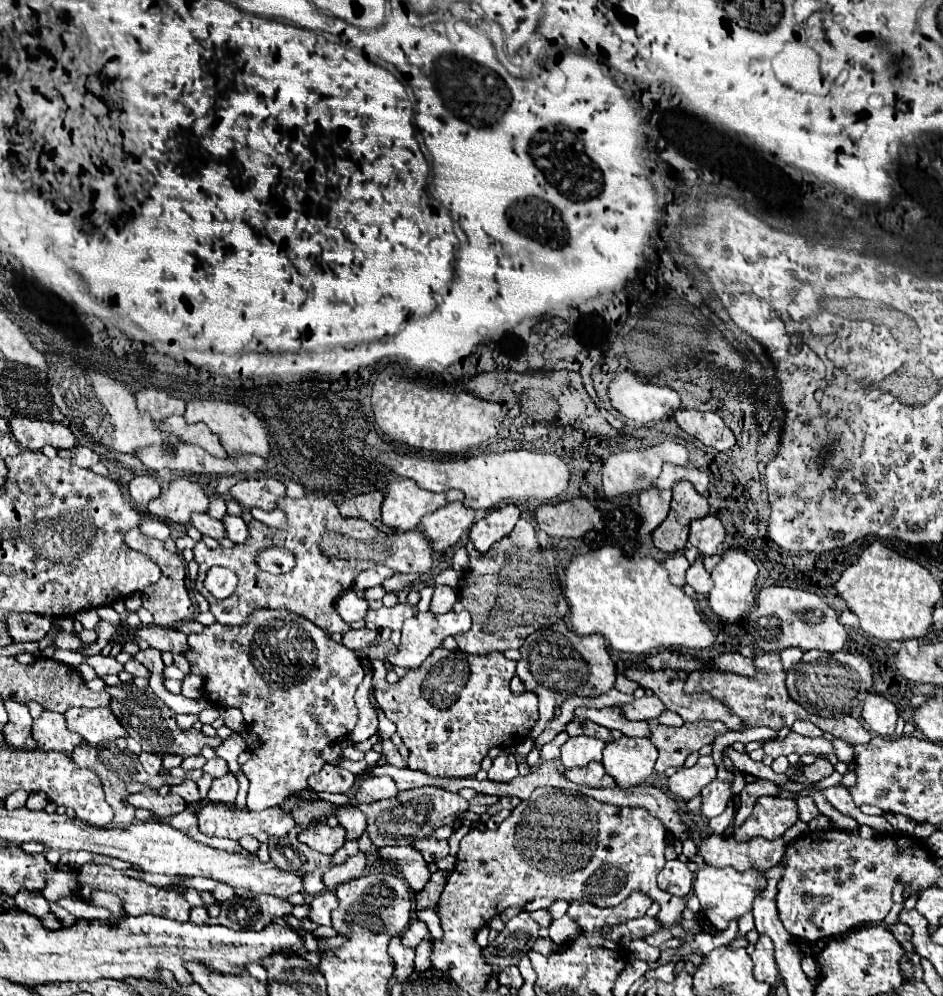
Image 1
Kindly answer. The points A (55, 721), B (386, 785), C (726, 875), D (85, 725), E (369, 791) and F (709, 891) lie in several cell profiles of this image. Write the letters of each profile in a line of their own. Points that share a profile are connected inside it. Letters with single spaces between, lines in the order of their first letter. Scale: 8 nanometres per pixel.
A
B E
C F
D

